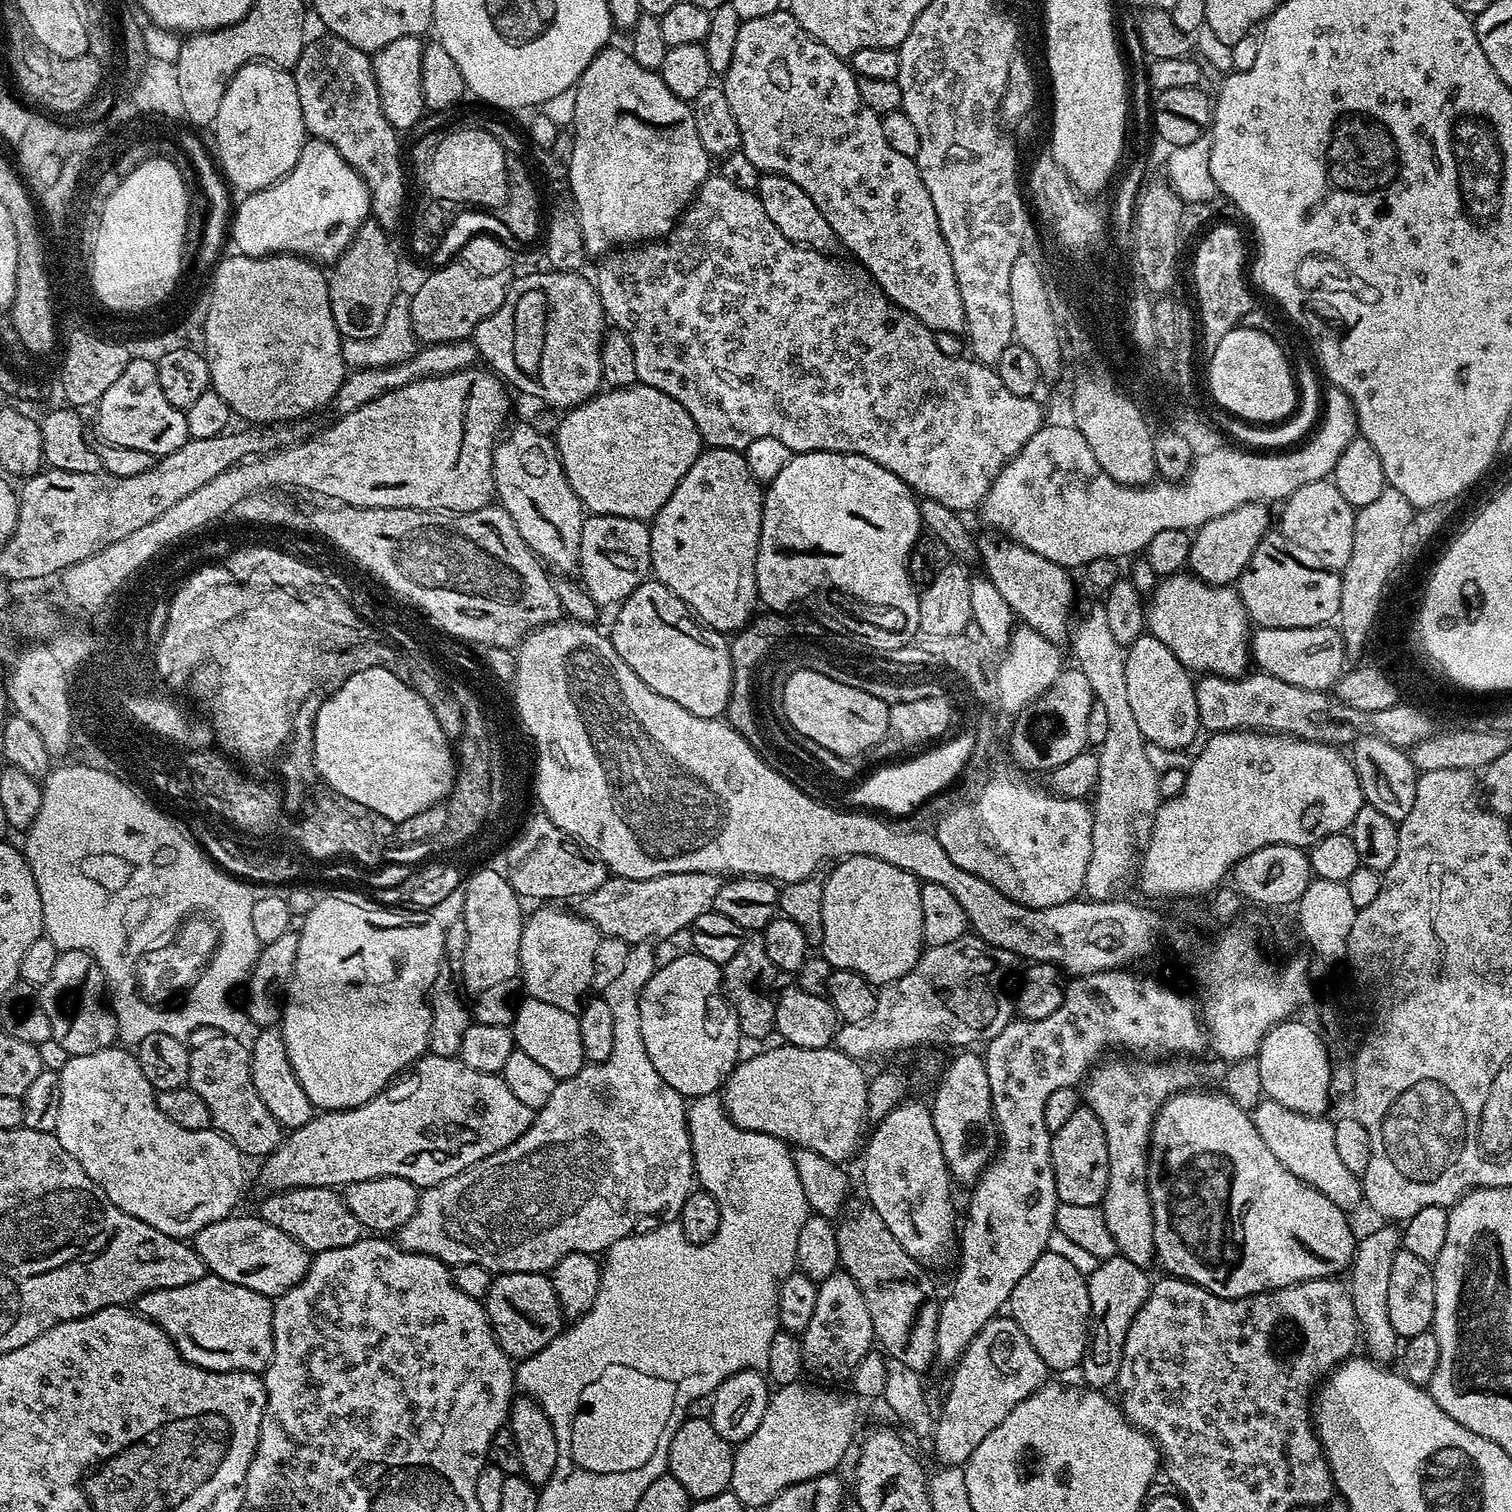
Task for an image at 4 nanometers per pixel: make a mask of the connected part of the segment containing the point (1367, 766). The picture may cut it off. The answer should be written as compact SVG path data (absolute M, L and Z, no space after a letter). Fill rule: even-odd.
M1375 734L1357 735L1350 748L1350 759L1358 774L1358 782L1362 786L1362 794L1366 803L1374 806L1374 810L1382 810L1386 818L1401 821L1414 810L1416 797L1417 770L1412 764L1412 757L1407 751Z

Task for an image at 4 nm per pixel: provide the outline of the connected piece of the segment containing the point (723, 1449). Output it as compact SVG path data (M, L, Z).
M686 1418L678 1426L678 1430L674 1434L674 1442L670 1442L668 1472L678 1482L682 1482L682 1490L686 1490L686 1494L693 1501L714 1498L718 1494L727 1492L730 1489L731 1470L734 1469L733 1453L733 1445L728 1444L726 1438L722 1438L722 1434L718 1434L718 1430L714 1430L711 1420L703 1420L702 1418Z

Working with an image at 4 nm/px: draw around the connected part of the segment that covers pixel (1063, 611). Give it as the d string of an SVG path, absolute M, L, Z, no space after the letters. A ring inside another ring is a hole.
M996 534L980 536L978 540L978 560L984 563L983 575L998 589L998 594L1006 598L1010 610L1023 627L1038 630L1047 640L1064 642L1070 636L1072 603L1076 600L1076 588L1072 585L1069 569L1058 566L1026 546L1001 538Z

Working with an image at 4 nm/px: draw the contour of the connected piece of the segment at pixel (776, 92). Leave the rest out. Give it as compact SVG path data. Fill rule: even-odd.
M781 10L774 14L766 14L766 18L750 18L743 21L738 30L738 42L734 42L734 58L730 66L722 73L722 87L726 94L726 102L730 102L730 110L734 110L734 118L738 121L740 131L740 147L759 168L761 173L779 172L781 176L796 182L814 198L814 206L822 210L822 218L830 222L832 235L840 240L856 255L855 263L865 269L872 277L877 288L892 301L895 307L914 314L933 333L950 331L963 333L964 311L962 310L962 294L958 294L958 278L954 278L954 262L950 258L950 246L946 246L946 238L942 238L942 226L938 226L938 214L934 214L934 202L930 202L930 190L926 190L926 182L922 182L922 174L918 170L915 159L906 154L898 154L890 142L886 142L886 134L882 130L882 117L866 102L862 102L862 94L858 94L858 77L841 57L835 56L822 42L818 42L792 16L791 11Z

